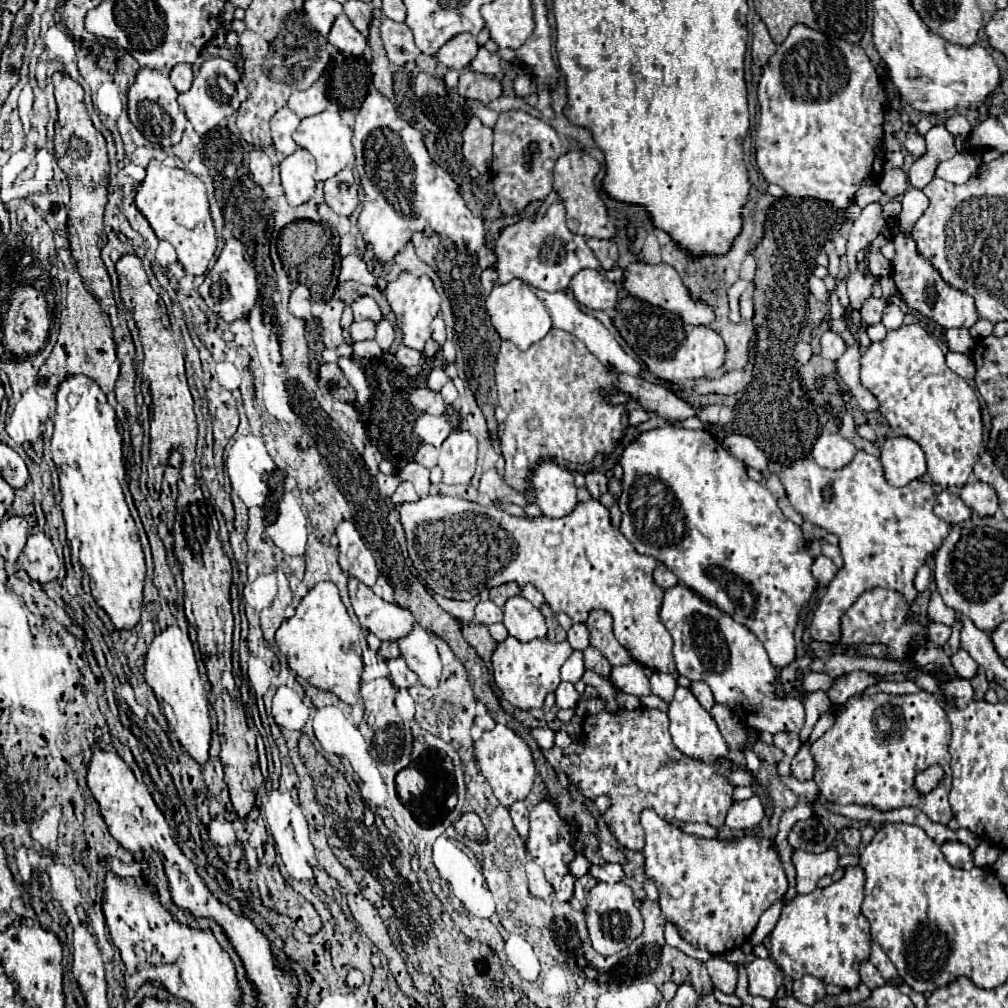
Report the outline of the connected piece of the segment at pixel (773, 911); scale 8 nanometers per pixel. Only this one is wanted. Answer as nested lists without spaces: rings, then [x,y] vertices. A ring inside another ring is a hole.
[[[778,900],[778,902],[774,902],[774,906],[770,906],[770,910],[766,910],[766,912],[762,914],[762,918],[760,918],[760,922],[758,922],[758,926],[756,926],[756,930],[754,930],[752,938],[750,938],[750,946],[752,946],[752,948],[758,946],[758,944],[762,944],[762,940],[774,930],[774,926],[776,926],[776,922],[778,922],[780,910],[782,910],[782,902]]]

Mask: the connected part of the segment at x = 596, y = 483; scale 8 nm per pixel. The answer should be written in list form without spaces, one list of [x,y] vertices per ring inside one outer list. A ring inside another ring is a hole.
[[[596,470],[588,472],[586,474],[586,488],[590,490],[592,498],[600,498],[600,494],[608,492],[608,478],[606,478],[606,474],[604,472],[596,472]]]

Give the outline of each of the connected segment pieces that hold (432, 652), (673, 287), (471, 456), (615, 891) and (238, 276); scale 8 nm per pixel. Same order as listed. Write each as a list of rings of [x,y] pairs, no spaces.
[[[414,624],[414,628],[404,638],[398,640],[398,646],[400,646],[400,656],[406,660],[410,670],[418,674],[420,682],[428,688],[436,688],[442,664],[428,632],[420,624]]]
[[[636,262],[636,264],[630,264],[626,268],[626,282],[624,282],[626,290],[632,294],[632,296],[638,296],[654,306],[660,306],[664,310],[670,310],[674,314],[678,314],[686,324],[704,324],[704,326],[710,326],[714,322],[714,308],[708,306],[704,300],[700,298],[694,298],[692,292],[684,286],[680,274],[668,266],[668,264],[658,264],[658,266],[650,266],[646,262]]]
[[[452,432],[440,448],[438,466],[444,474],[442,482],[448,486],[470,484],[476,470],[478,440],[470,432]]]
[[[598,882],[586,898],[584,914],[586,914],[586,922],[588,922],[588,934],[590,934],[592,948],[602,956],[612,956],[612,954],[624,950],[644,930],[640,906],[634,900],[632,888],[624,882],[616,882],[616,884]]]
[[[230,236],[220,252],[220,258],[216,260],[214,268],[206,274],[202,286],[198,288],[200,296],[204,298],[204,302],[208,304],[208,308],[216,314],[220,314],[226,322],[234,322],[242,316],[246,316],[256,298],[258,298],[258,282],[256,282],[256,268],[254,268],[254,260],[248,254],[248,248],[242,240],[238,240],[236,236]]]

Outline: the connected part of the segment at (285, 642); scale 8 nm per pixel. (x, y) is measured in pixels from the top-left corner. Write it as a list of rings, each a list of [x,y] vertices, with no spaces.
[[[318,582],[296,608],[296,614],[282,622],[276,632],[276,644],[288,658],[288,666],[316,688],[334,692],[342,702],[356,704],[360,700],[362,648],[360,632],[352,624],[338,588],[332,582]]]

